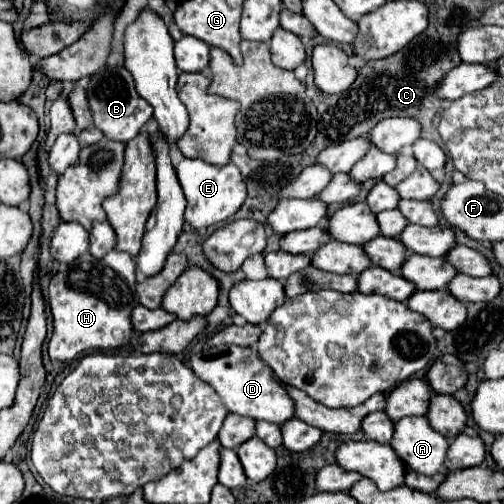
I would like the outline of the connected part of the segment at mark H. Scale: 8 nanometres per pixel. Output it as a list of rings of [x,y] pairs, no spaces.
[[[113,249],[103,259],[95,259],[91,253],[81,255],[75,259],[67,271],[61,271],[51,277],[49,283],[49,305],[53,313],[53,335],[49,339],[49,357],[51,361],[69,363],[77,355],[85,351],[99,351],[99,349],[119,349],[125,341],[133,335],[131,327],[131,311],[139,303],[135,291],[135,263],[133,257]]]

